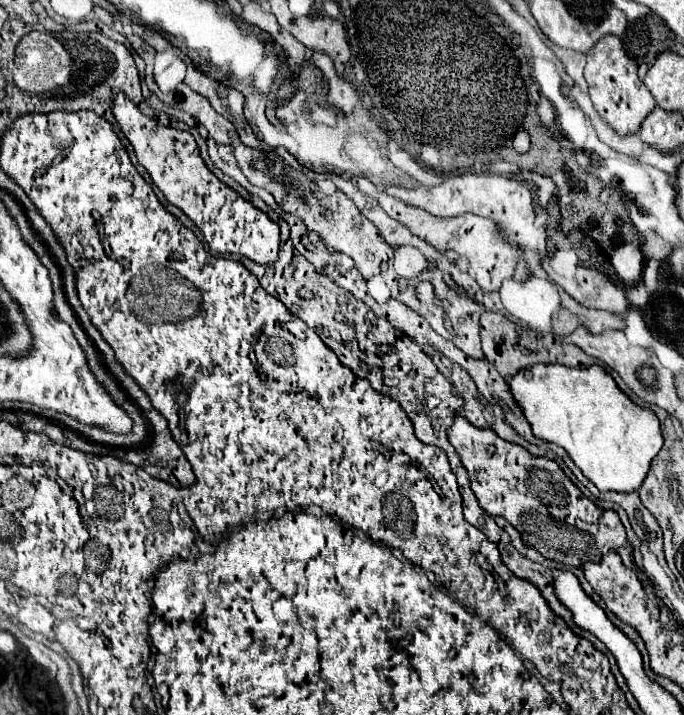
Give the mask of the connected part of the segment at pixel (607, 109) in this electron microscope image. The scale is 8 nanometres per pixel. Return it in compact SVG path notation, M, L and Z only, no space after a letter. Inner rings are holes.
M614 35L602 37L588 53L588 63L584 69L586 83L590 87L590 99L594 103L594 109L600 113L600 117L618 133L618 135L632 135L640 131L642 121L648 117L650 111L654 111L656 101L648 87L638 79L638 65L626 55L622 49L622 43Z

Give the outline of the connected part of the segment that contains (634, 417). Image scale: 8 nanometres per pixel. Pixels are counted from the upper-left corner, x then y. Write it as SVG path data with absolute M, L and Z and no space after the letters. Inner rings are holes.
M538 363L518 371L506 383L534 437L566 449L576 467L600 491L630 493L642 485L650 461L662 449L658 417L632 403L600 365L574 369Z

